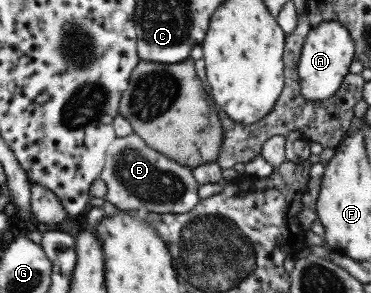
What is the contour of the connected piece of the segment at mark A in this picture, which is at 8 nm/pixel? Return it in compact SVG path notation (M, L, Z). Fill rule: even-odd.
M335 20L321 21L307 31L297 60L297 78L300 94L304 100L314 103L327 102L340 87L347 68L353 60L353 39L347 32L347 27Z

